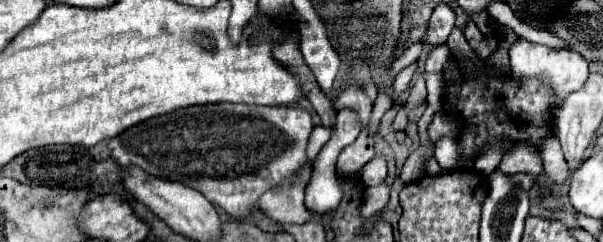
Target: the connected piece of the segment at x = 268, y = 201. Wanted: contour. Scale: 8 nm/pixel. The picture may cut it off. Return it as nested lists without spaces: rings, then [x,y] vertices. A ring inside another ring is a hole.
[[[302,169],[302,181],[298,185],[294,185],[292,189],[282,189],[282,191],[270,191],[262,197],[260,201],[260,209],[276,219],[278,223],[308,223],[314,217],[310,217],[308,209],[304,207],[304,187],[306,181],[310,179],[312,169]]]

